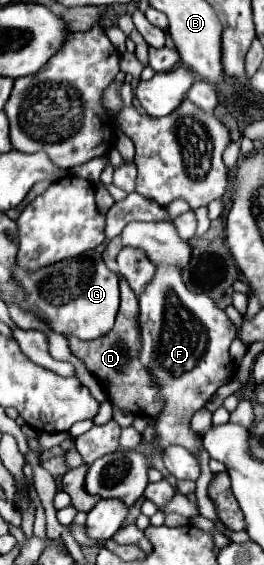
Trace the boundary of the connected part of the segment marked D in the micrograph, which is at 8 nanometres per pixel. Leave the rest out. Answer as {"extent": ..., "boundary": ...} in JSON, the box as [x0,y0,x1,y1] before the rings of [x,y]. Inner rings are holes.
{"extent":[68,276,164,416],"boundary":[[[120,276],[120,310],[116,316],[114,328],[104,334],[104,338],[96,338],[92,342],[84,342],[78,338],[68,338],[70,350],[74,356],[78,356],[86,368],[102,382],[106,394],[124,410],[136,414],[136,416],[158,416],[164,402],[158,396],[158,388],[152,384],[150,372],[140,366],[138,360],[138,348],[140,348],[140,334],[138,334],[138,296],[130,290],[128,282]]]}

